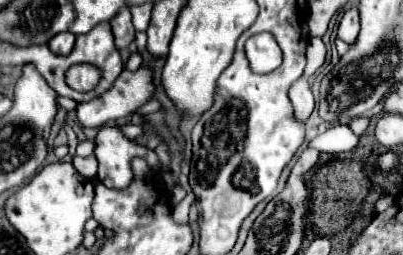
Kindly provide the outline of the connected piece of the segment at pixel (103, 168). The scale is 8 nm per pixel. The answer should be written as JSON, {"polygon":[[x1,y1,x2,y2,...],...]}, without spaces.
{"polygon":[[101,127,95,139,95,155,99,161,99,173,97,179,105,187,113,189,125,189,133,183,133,171,131,171,131,159,141,157,147,161,149,169,159,169,159,157,155,151,137,145,135,141,129,141,119,127]]}

